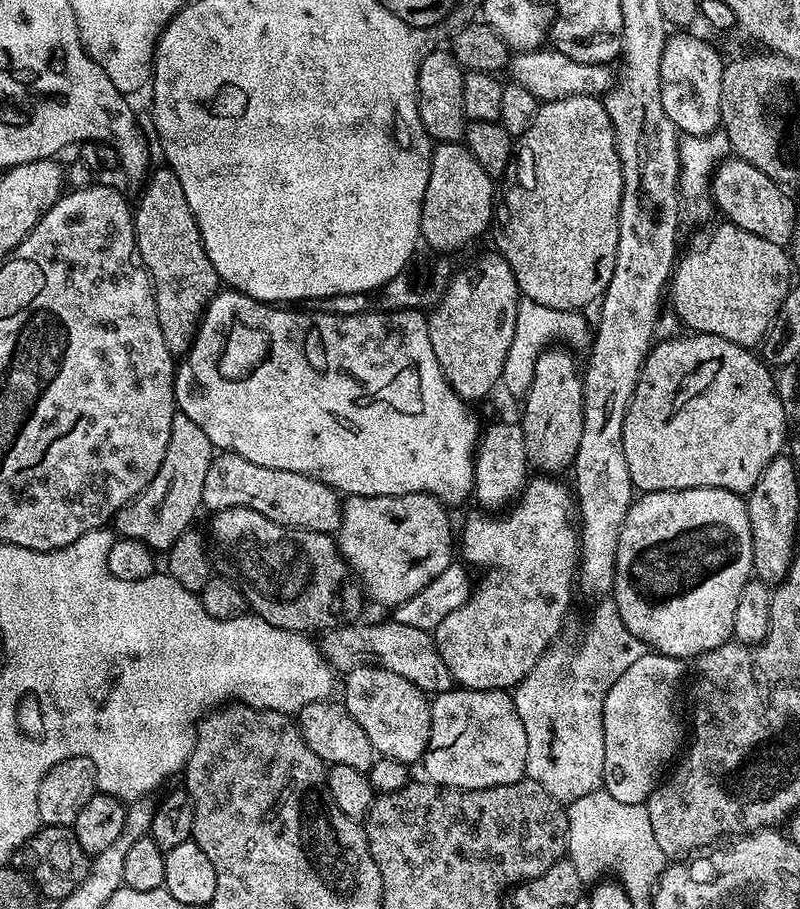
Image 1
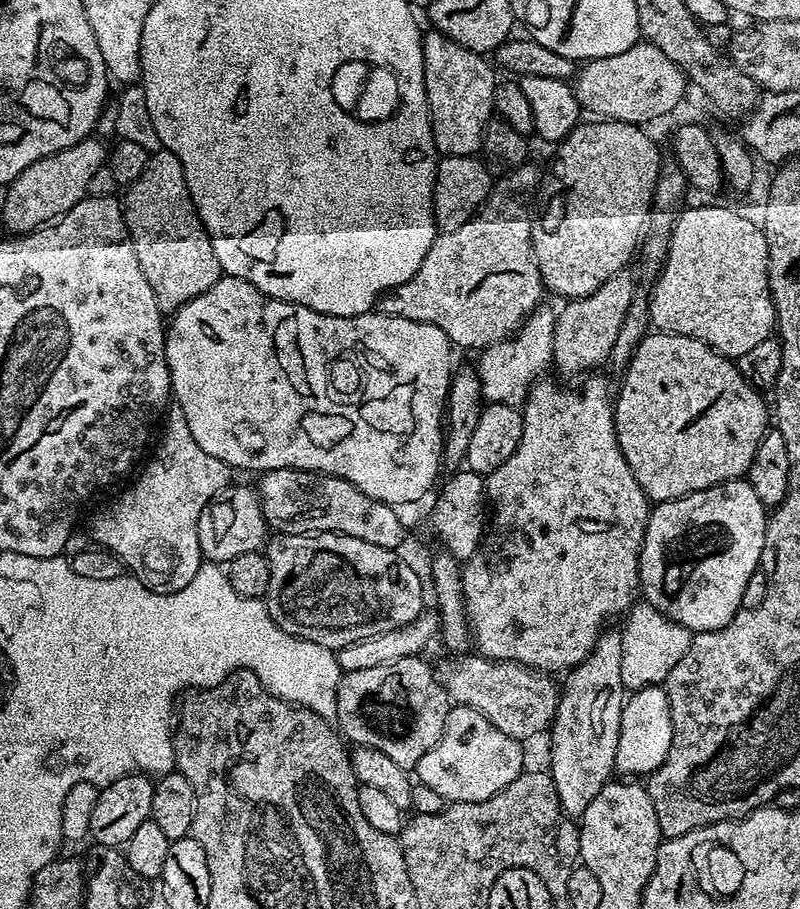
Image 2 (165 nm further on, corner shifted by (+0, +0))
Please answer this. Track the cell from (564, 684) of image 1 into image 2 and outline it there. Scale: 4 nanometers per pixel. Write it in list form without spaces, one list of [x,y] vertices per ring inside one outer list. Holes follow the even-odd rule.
[[[647,602],[633,604],[632,611],[627,613],[624,622],[620,637],[622,638],[622,678],[625,689],[635,690],[645,686],[663,685],[670,670],[678,666],[682,654],[690,650],[694,633]]]

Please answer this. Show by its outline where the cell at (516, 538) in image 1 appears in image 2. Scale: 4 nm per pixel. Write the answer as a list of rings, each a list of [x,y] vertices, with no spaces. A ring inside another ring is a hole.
[[[588,374],[579,381],[577,388],[563,388],[560,384],[555,384],[552,380],[541,379],[532,385],[528,390],[528,398],[522,408],[524,425],[522,426],[522,438],[518,442],[518,450],[514,450],[514,454],[510,454],[510,458],[506,458],[506,462],[502,466],[498,466],[498,470],[487,473],[484,481],[484,490],[487,499],[490,501],[490,528],[491,531],[483,537],[482,543],[477,548],[476,553],[466,561],[462,568],[464,578],[464,605],[466,606],[466,614],[468,615],[468,626],[470,629],[471,639],[474,641],[474,648],[481,656],[488,657],[489,660],[515,660],[518,664],[525,664],[527,668],[534,668],[537,672],[547,672],[549,674],[563,673],[565,670],[571,670],[576,665],[582,663],[588,655],[594,650],[594,646],[600,641],[602,633],[605,631],[607,622],[611,616],[623,617],[632,611],[632,605],[637,603],[640,591],[640,551],[642,550],[642,542],[646,534],[646,526],[648,525],[648,514],[650,511],[650,501],[648,495],[642,490],[642,486],[638,486],[638,482],[634,478],[634,474],[630,470],[630,466],[626,462],[626,458],[620,449],[620,443],[616,437],[616,418],[614,415],[614,400],[608,396],[608,384],[600,377],[600,374]]]

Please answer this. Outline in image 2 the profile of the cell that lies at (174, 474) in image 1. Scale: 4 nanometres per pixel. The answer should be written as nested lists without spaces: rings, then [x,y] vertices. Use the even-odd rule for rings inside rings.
[[[179,406],[167,409],[163,421],[164,433],[160,436],[160,445],[148,465],[143,465],[144,473],[132,484],[129,492],[124,492],[96,520],[92,532],[96,535],[95,543],[113,552],[120,559],[121,565],[137,580],[141,580],[152,592],[170,594],[190,586],[194,574],[198,574],[202,557],[198,546],[198,518],[202,518],[202,510],[215,496],[227,488],[230,483],[230,469],[214,454],[206,454],[198,442],[194,442],[194,434],[190,434],[190,425]]]

